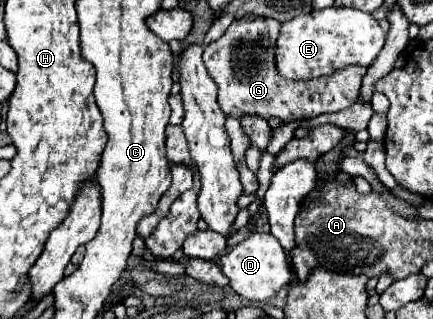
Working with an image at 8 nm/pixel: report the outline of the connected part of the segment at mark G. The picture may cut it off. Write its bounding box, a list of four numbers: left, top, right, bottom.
[204,17,366,123]

